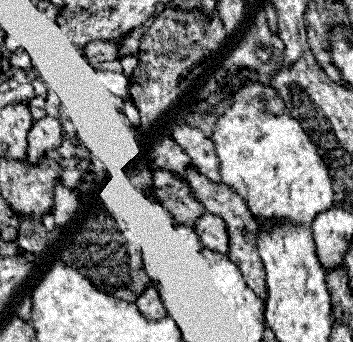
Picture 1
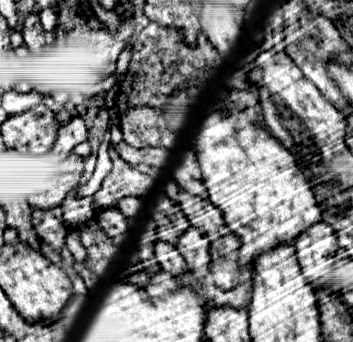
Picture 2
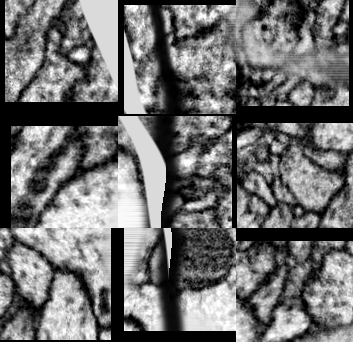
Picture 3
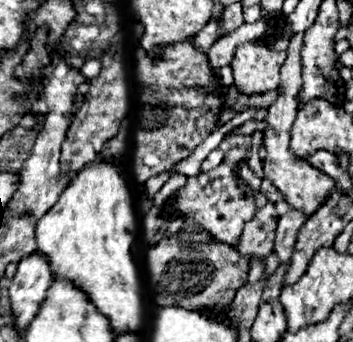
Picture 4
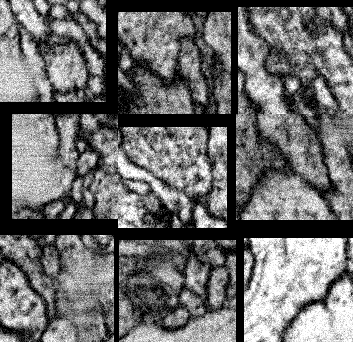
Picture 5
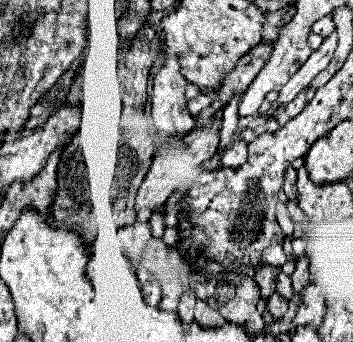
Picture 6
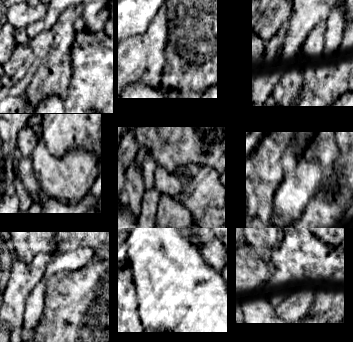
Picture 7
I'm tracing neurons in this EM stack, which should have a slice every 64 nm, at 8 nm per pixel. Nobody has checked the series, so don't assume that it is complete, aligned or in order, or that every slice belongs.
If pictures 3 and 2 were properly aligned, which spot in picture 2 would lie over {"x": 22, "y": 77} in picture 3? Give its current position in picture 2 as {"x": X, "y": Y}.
{"x": 310, "y": 66}

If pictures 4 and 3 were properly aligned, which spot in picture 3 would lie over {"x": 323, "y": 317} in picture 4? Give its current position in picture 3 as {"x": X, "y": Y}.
{"x": 346, "y": 325}

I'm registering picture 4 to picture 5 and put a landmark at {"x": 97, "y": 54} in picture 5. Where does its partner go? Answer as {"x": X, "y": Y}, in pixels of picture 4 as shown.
{"x": 221, "y": 67}

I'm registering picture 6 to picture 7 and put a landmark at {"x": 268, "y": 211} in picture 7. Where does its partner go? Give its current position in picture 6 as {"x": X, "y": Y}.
{"x": 0, "y": 51}

